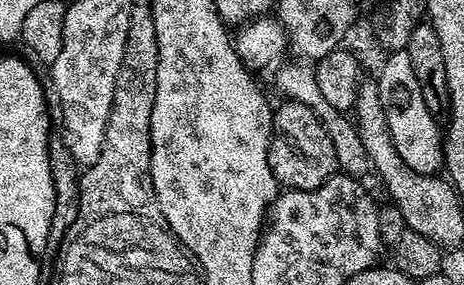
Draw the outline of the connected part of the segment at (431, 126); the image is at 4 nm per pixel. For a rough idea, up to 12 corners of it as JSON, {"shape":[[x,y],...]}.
{"shape":[[413,62],[379,68],[393,146],[417,174],[445,168],[444,133],[425,106]]}

